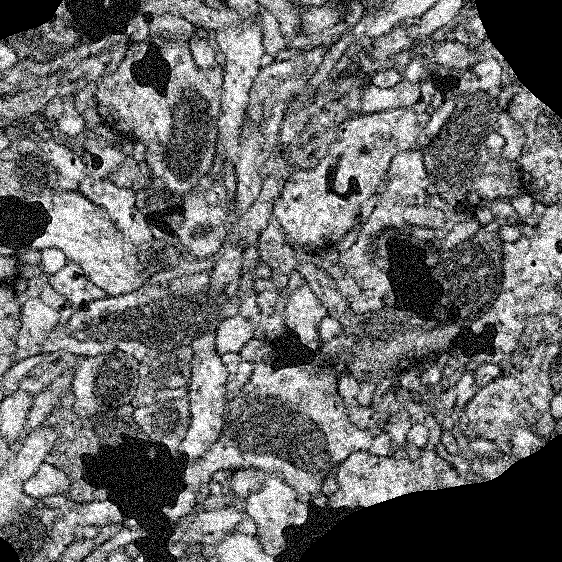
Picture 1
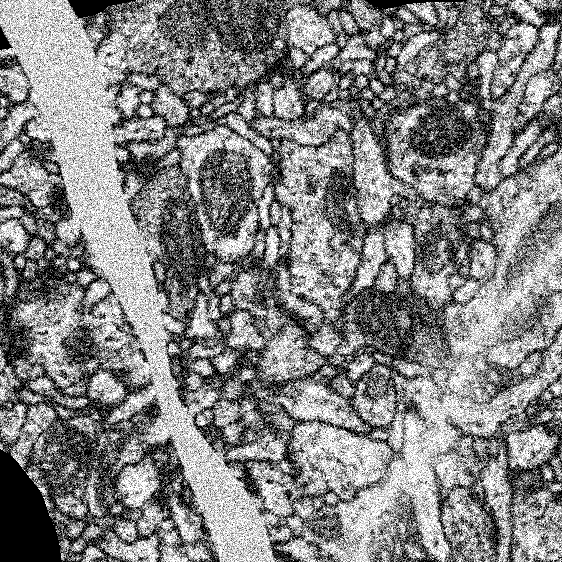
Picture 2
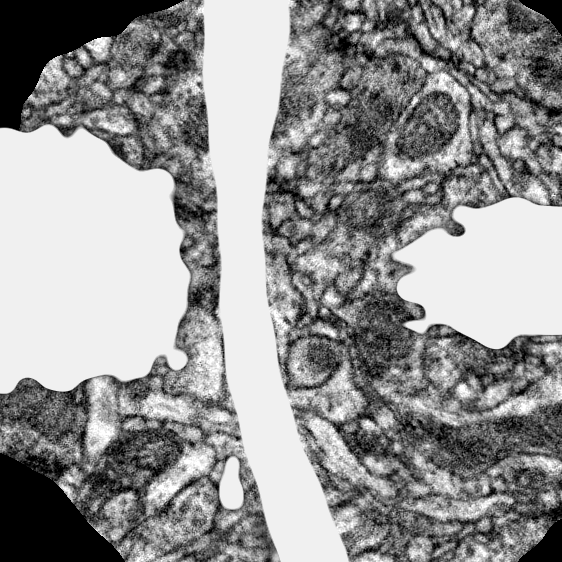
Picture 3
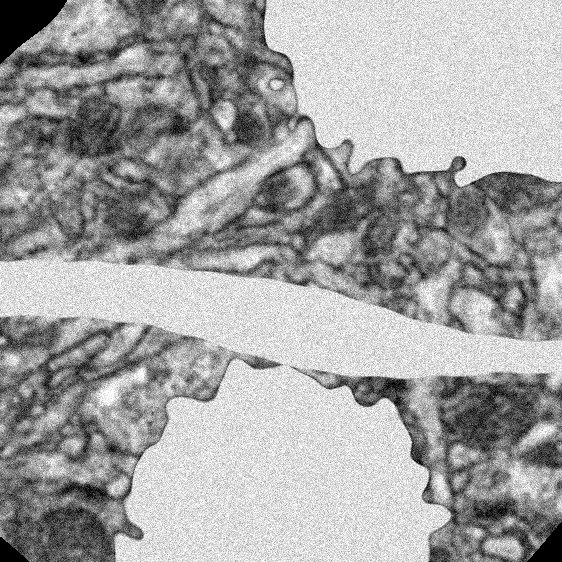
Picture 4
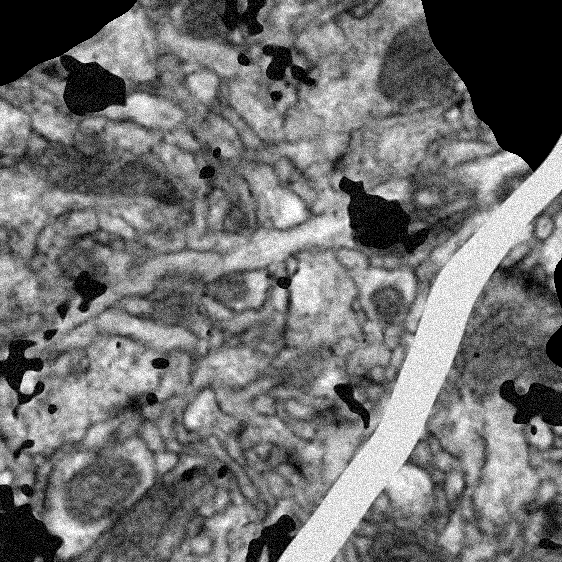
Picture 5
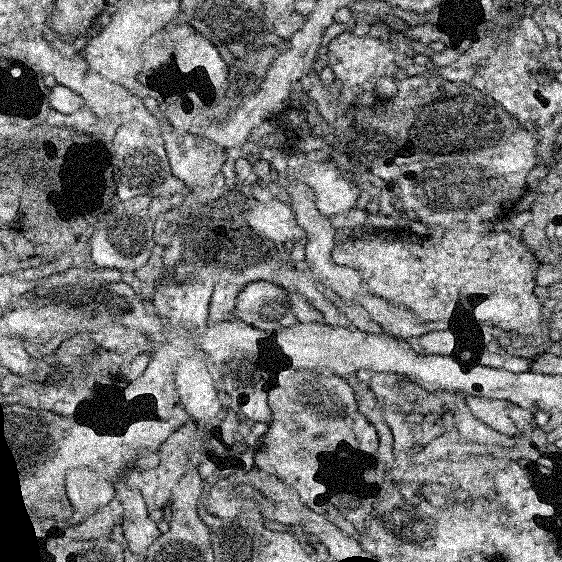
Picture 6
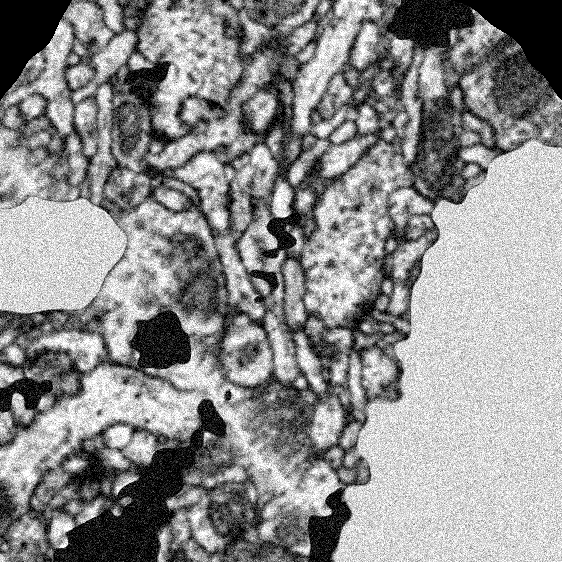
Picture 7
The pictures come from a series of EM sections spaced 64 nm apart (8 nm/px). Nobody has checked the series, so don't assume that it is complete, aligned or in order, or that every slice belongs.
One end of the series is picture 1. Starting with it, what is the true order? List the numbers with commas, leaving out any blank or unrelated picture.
1, 7, 6, 4, 5, 2, 3

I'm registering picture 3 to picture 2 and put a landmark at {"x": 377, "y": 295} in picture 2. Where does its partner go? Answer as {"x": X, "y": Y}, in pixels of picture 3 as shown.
{"x": 405, "y": 314}

